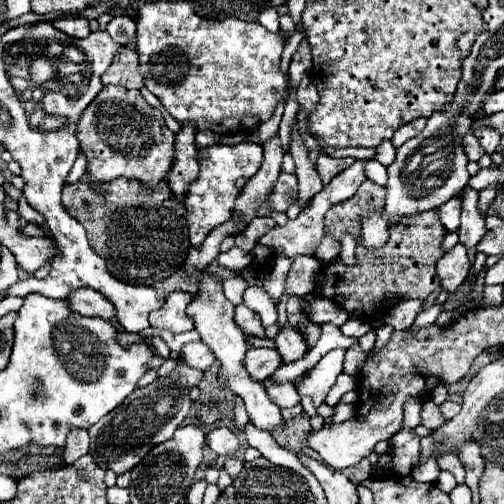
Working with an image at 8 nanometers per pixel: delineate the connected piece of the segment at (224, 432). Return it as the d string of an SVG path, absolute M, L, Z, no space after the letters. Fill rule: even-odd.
M214 428L206 434L206 446L222 456L240 454L240 440L238 434L230 428Z

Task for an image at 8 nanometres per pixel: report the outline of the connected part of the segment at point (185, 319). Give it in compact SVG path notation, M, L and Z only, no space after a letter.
M184 290L170 292L170 296L164 302L164 306L150 314L150 326L164 328L164 330L170 330L174 334L192 330L194 322L186 314L186 306L190 302L192 302L192 294L188 294Z

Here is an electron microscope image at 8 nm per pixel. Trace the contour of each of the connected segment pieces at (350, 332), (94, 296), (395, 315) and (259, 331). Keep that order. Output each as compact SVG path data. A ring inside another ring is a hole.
M348 320L344 326L340 326L340 332L344 332L344 336L350 336L350 338L360 338L360 336L364 336L366 332L370 330L370 324L368 324L368 320Z
M82 288L66 296L66 300L68 300L70 312L78 312L80 316L94 316L104 320L110 320L114 316L114 306L96 290Z
M402 300L386 312L386 322L392 324L394 330L408 330L414 324L416 316L422 312L422 308L424 302L420 300Z
M244 304L236 306L236 316L234 316L234 320L236 320L236 324L242 328L244 334L254 334L254 336L258 336L258 338L266 338L264 326L262 326L262 322L260 322L260 316L258 316L254 310L250 310L248 306L244 306Z

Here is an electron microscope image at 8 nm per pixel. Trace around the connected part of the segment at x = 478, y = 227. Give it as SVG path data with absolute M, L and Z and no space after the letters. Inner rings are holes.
M466 186L466 192L460 194L460 200L462 200L462 224L458 228L458 236L460 236L460 242L468 250L470 262L474 262L474 246L482 240L482 236L486 232L484 218L480 216L480 210L478 210L478 198L480 198L480 192L470 188L470 186Z

